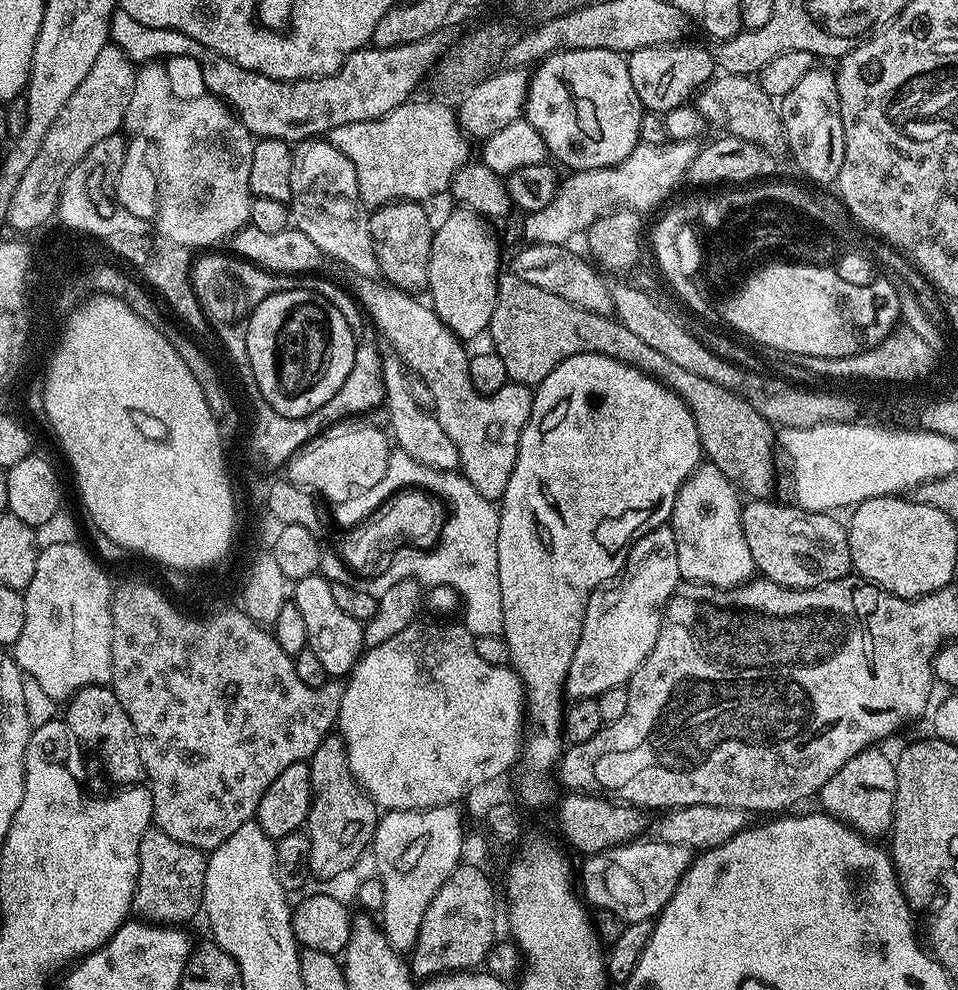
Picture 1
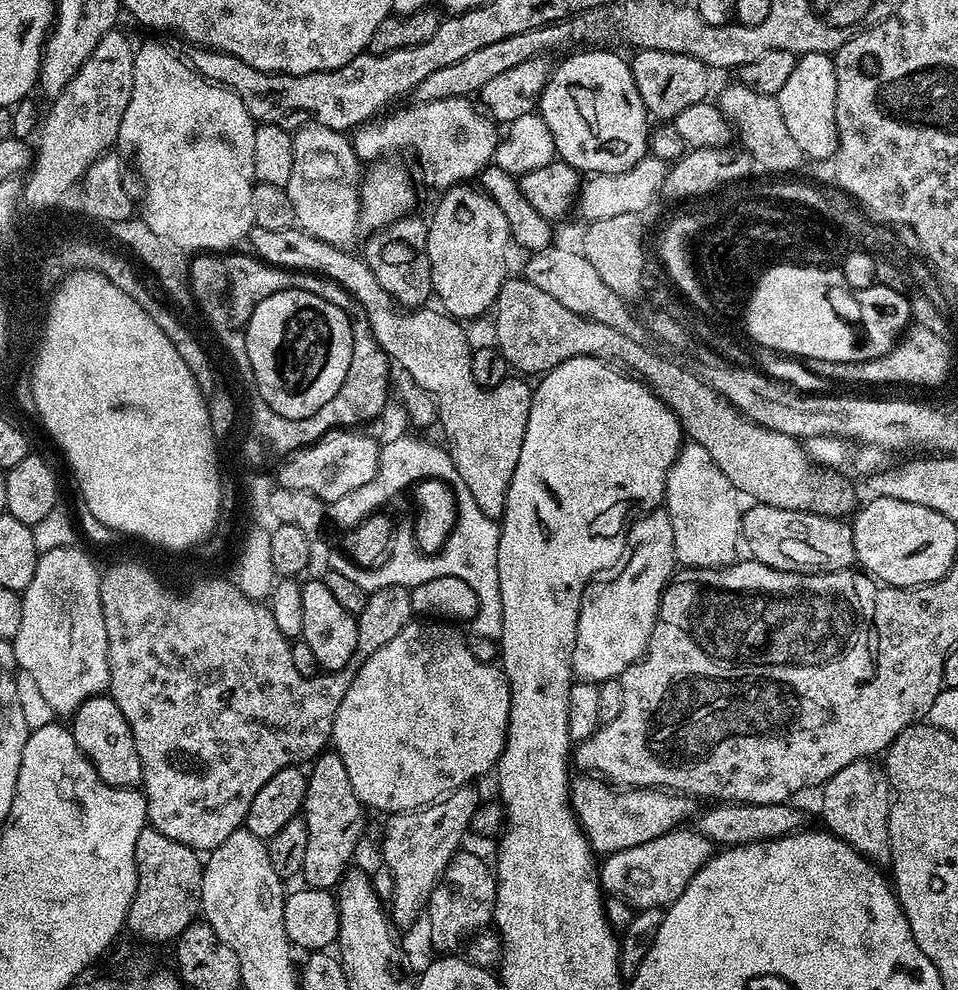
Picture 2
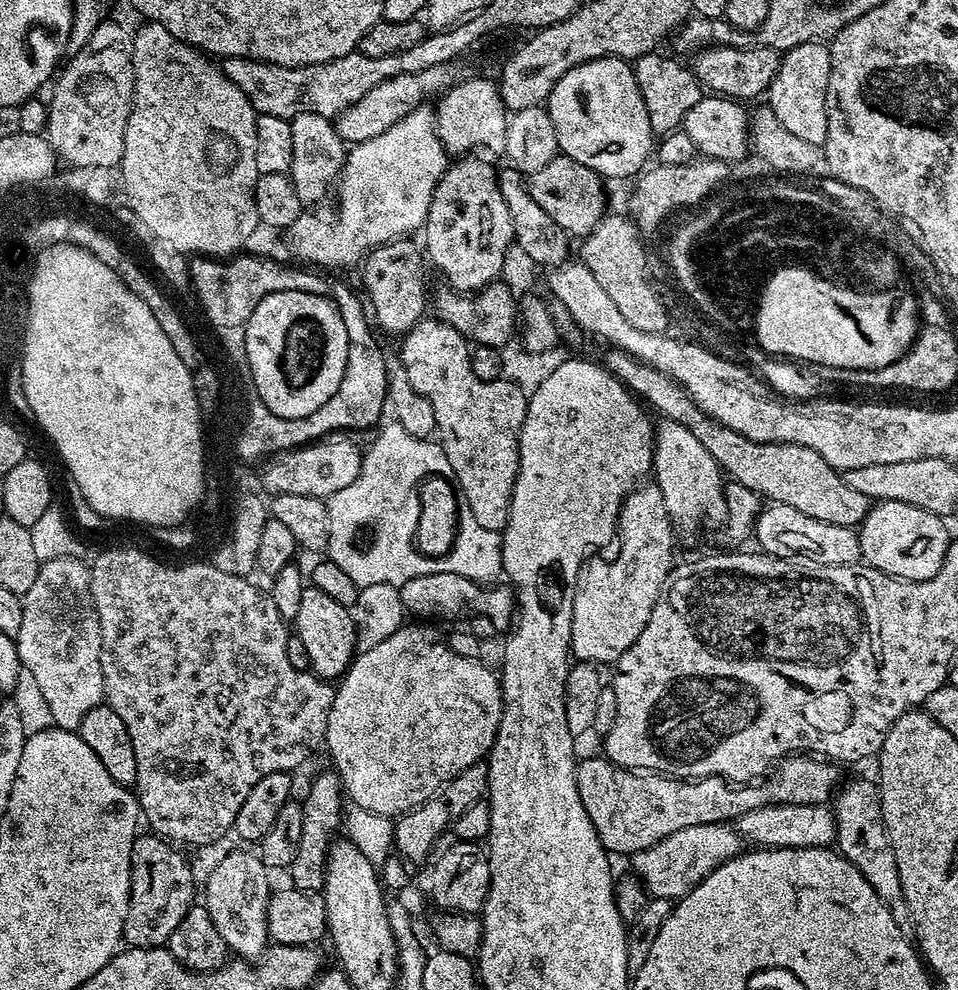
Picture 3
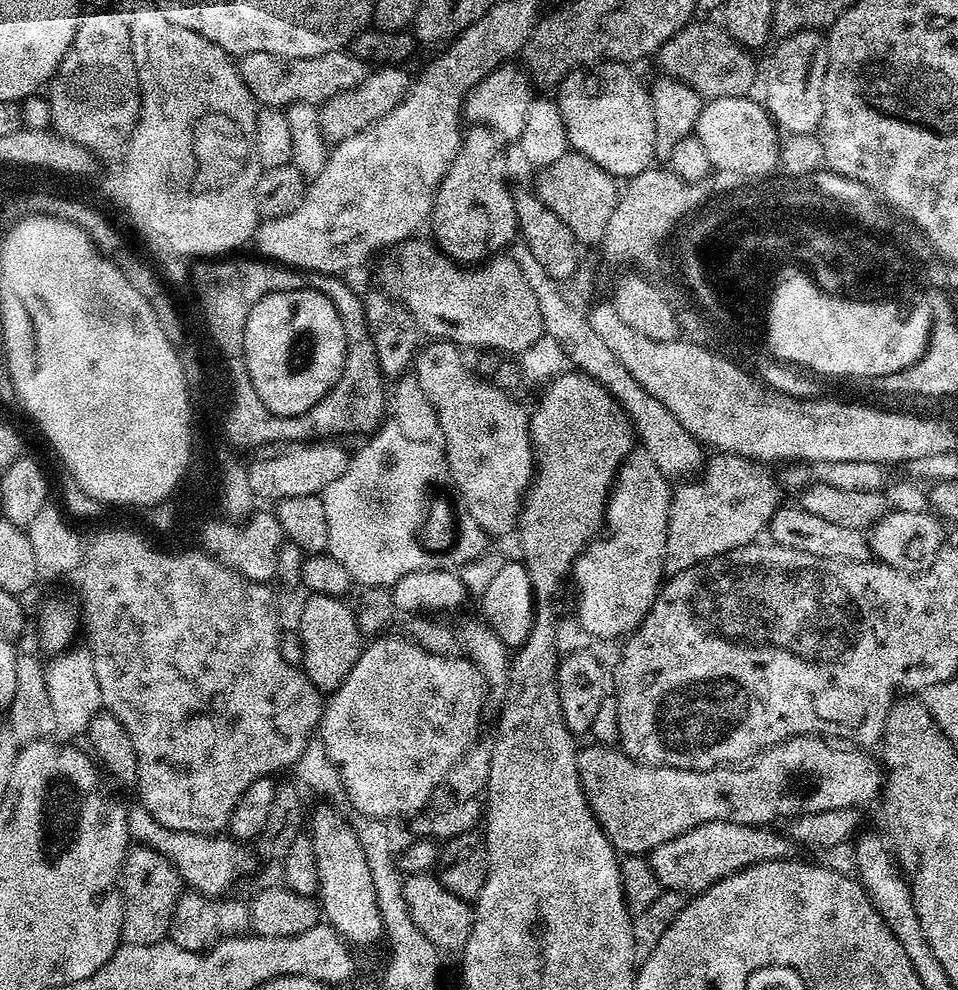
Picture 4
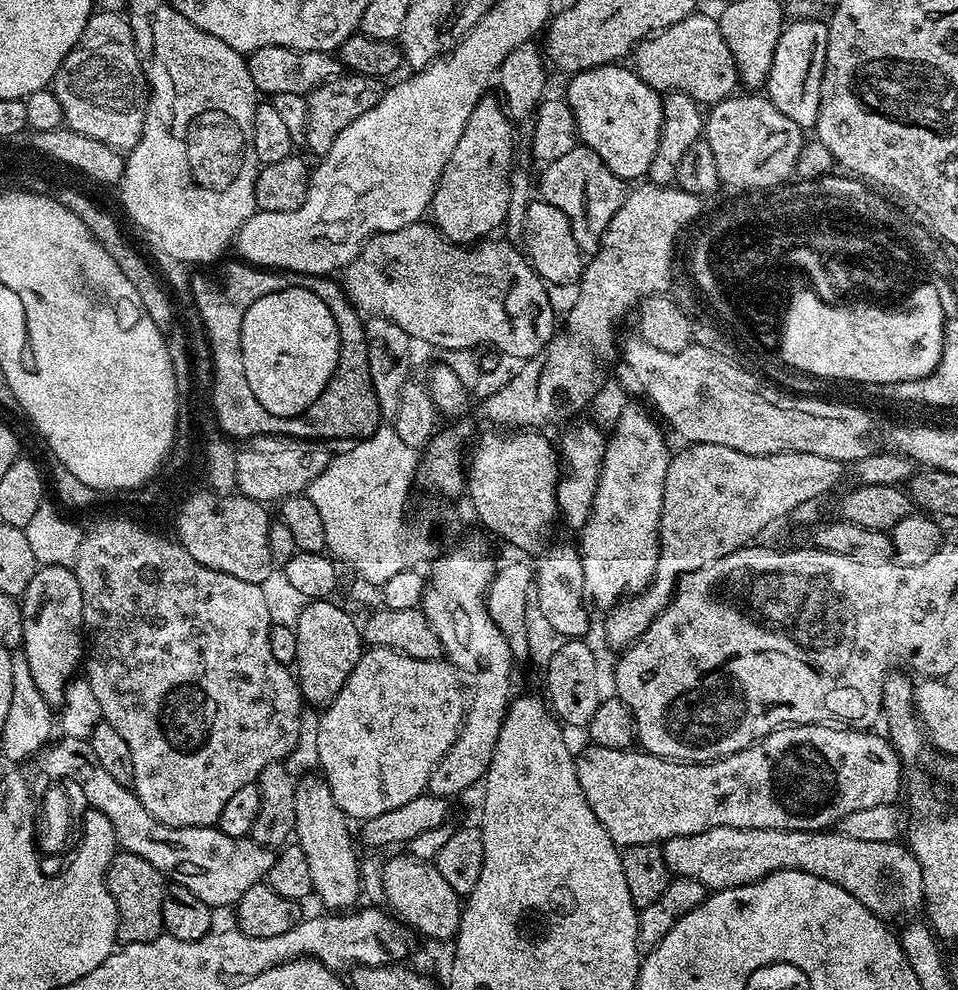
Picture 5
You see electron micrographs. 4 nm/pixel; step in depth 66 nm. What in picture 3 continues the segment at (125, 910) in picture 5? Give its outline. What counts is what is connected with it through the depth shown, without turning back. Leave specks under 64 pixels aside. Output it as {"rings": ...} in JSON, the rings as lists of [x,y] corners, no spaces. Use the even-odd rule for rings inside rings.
{"rings":[[[137,835],[132,847],[130,894],[123,938],[123,943],[130,948],[165,947],[170,934],[174,934],[174,926],[178,926],[180,919],[194,903],[191,866],[163,836],[147,835]]]}

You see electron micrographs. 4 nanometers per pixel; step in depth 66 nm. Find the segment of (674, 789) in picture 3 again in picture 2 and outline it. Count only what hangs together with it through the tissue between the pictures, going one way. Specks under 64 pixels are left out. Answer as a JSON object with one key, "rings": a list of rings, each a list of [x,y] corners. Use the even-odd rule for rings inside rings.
{"rings":[[[580,774],[577,780],[575,777],[570,784],[570,799],[580,829],[597,854],[630,850],[630,846],[642,846],[642,842],[650,842],[662,834],[679,829],[683,825],[680,823],[688,815],[693,815],[694,804],[693,797],[679,792],[658,788],[621,790],[596,774]]]}

